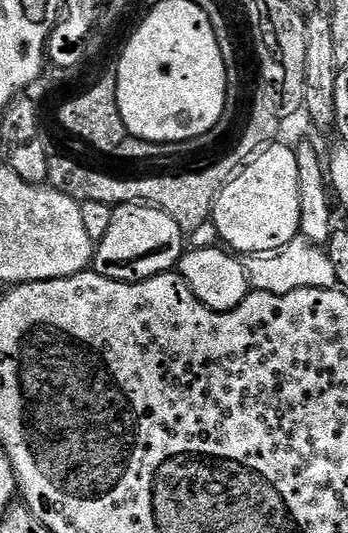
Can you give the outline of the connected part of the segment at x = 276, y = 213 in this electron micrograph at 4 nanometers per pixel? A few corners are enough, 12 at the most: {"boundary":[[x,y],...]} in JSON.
{"boundary":[[276,140],[227,181],[210,225],[236,255],[300,237],[297,156]]}

